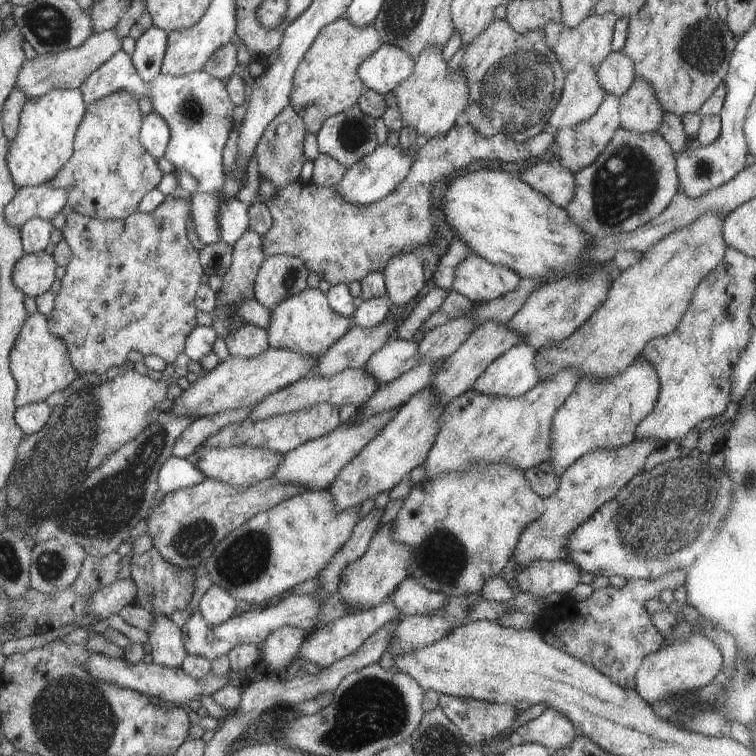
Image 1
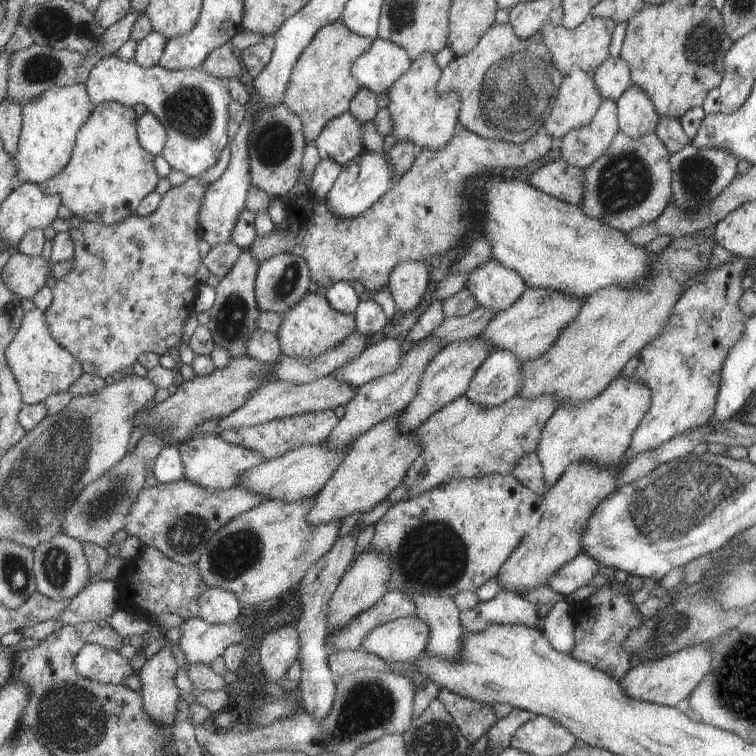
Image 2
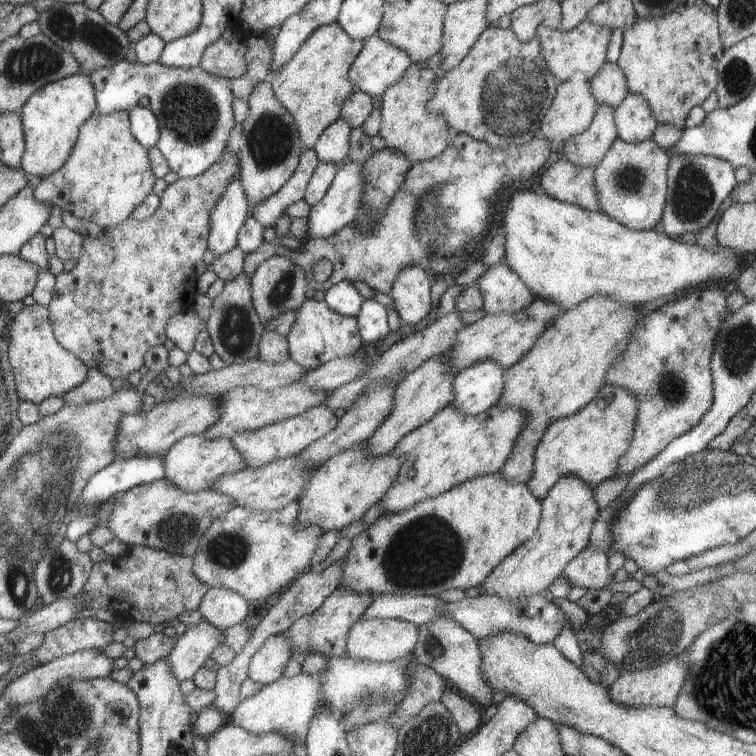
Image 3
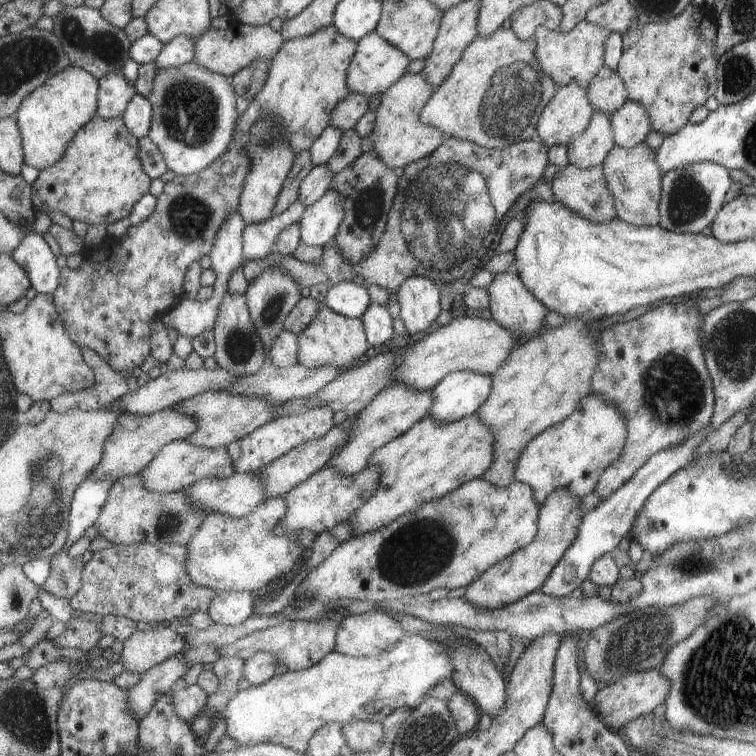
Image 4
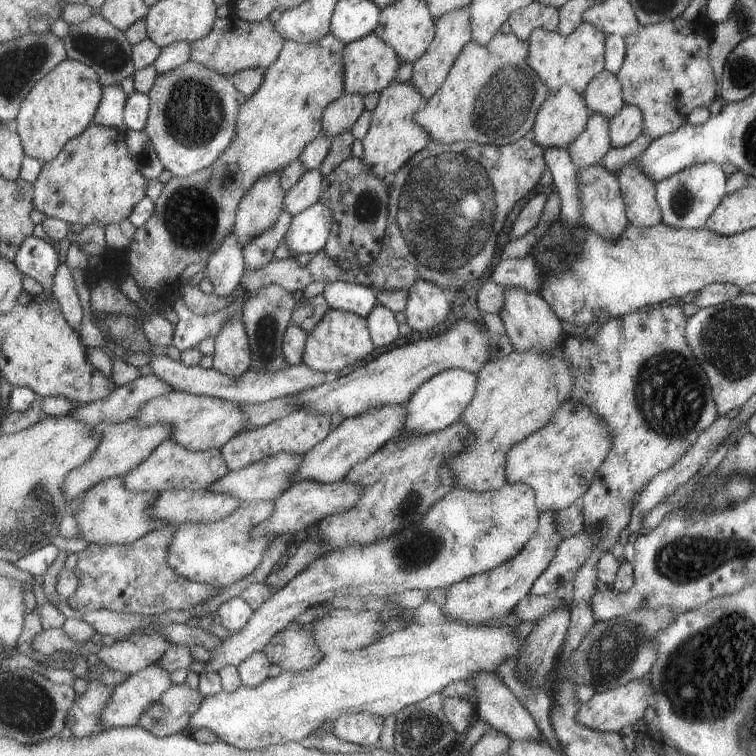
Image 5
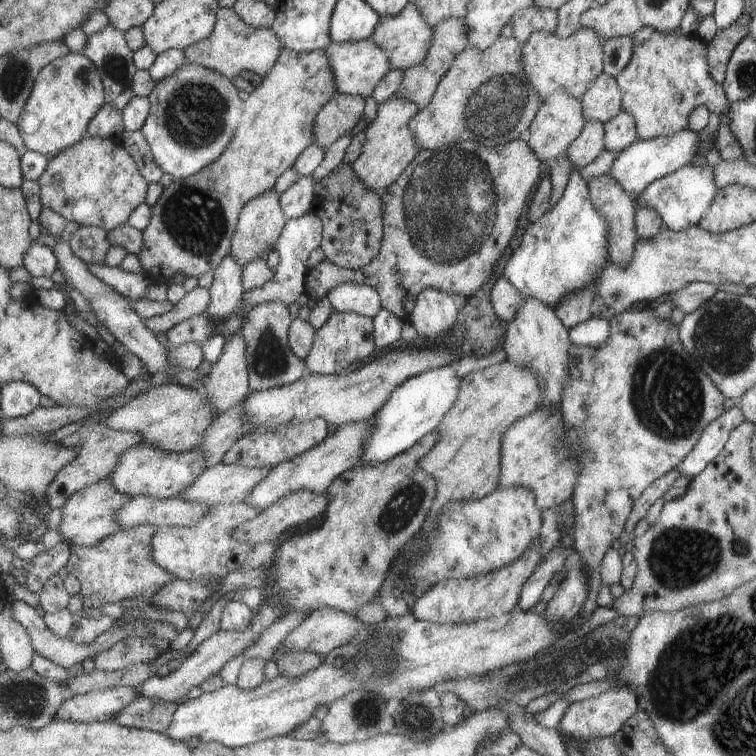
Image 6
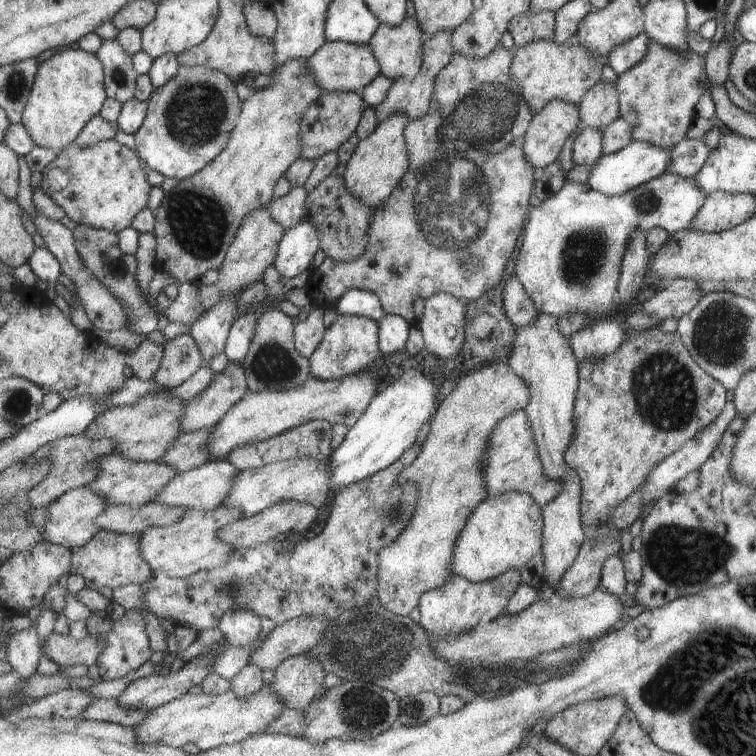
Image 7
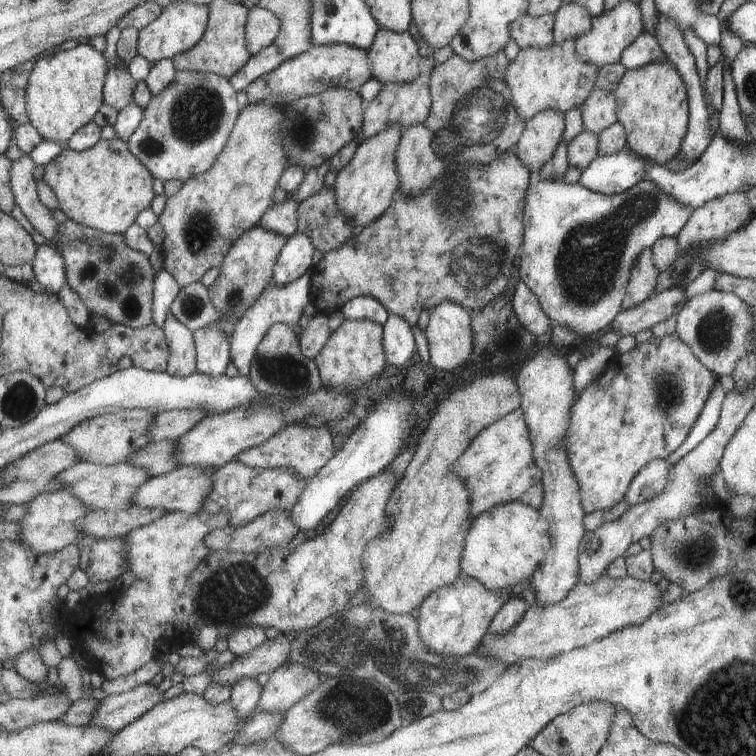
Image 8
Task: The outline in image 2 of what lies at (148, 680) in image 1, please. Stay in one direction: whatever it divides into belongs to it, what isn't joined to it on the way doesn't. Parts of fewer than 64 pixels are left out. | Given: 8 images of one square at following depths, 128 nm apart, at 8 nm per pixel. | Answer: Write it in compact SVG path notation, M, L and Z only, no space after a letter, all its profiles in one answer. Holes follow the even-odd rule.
M88 643L77 652L72 664L78 676L100 684L120 684L134 673L129 662L121 658L116 650L94 643Z

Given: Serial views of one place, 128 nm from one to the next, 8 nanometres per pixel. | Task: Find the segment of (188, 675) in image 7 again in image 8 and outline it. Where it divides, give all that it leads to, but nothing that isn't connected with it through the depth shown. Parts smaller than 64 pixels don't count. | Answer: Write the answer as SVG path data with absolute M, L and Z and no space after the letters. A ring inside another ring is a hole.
M156 680L139 684L127 692L112 693L99 701L88 724L99 725L114 734L161 703L162 693L157 691Z

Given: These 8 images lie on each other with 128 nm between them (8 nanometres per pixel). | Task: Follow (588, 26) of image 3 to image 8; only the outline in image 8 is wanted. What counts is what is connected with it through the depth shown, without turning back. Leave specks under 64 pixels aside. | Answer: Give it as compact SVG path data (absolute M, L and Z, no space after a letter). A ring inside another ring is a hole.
M567 38L543 48L519 49L515 58L509 61L503 76L518 115L530 119L547 109L557 109L565 114L569 109L580 106L594 88L598 69L580 59L574 48L574 39Z

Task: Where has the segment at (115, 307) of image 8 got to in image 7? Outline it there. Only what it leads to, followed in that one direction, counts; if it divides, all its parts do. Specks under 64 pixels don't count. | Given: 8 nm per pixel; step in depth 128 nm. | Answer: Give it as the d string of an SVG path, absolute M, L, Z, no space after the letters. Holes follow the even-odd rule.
M76 225L70 231L82 267L85 267L92 277L104 284L110 294L124 304L129 330L145 336L155 336L158 314L144 301L145 298L137 288L138 284L135 283L135 267L137 266L135 257L121 254L117 247L117 235L115 233L85 225Z

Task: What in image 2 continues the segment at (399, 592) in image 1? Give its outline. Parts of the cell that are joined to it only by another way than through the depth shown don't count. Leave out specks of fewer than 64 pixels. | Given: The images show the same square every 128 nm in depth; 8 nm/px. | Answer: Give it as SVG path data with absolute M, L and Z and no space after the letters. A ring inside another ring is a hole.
M411 594L409 600L417 608L416 617L425 622L429 630L427 645L421 656L453 660L461 648L459 638L463 632L453 597Z

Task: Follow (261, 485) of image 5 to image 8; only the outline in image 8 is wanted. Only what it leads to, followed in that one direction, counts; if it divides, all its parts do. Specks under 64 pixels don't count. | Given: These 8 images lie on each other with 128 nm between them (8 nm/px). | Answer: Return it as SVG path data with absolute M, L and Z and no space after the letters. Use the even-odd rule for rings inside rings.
M179 465L177 468L160 475L153 475L132 495L131 504L138 507L159 507L167 512L181 511L192 515L198 512L212 487L212 474L216 467L197 468L193 465Z

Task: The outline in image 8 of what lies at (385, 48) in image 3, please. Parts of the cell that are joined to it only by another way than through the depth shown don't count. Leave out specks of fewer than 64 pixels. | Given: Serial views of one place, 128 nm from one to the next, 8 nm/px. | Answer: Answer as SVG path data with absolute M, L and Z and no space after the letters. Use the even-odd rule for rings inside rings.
M343 43L315 45L302 52L301 55L287 59L266 75L258 76L257 79L250 82L245 89L246 99L248 103L269 98L273 100L273 97L279 96L296 99L323 92L329 87L341 87L357 91L361 84L372 77L371 60L367 50Z

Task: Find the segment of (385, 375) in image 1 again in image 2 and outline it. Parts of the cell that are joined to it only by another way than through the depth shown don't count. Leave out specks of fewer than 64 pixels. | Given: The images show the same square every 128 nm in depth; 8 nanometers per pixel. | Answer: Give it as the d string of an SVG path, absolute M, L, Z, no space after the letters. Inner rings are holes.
M383 338L375 344L368 343L358 358L353 358L347 364L331 370L329 376L355 388L369 380L384 376L399 366L403 354L401 344L402 340L393 338Z

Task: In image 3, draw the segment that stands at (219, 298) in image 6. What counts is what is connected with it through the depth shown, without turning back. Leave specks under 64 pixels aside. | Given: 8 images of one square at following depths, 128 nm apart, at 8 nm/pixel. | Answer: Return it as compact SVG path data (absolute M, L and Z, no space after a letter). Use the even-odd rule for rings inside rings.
M237 176L226 184L222 195L210 208L207 248L213 256L226 253L236 245L237 231L249 214L247 197ZM193 310L172 315L167 322L166 338L184 353L194 350L194 340L199 330L205 328L202 321Z

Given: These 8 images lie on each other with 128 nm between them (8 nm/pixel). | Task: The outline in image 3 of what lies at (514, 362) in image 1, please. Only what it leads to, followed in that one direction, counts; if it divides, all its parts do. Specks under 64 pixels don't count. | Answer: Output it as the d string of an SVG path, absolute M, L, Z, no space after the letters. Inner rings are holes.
M479 359L461 369L452 381L452 406L467 416L475 416L493 407L504 390L504 370L493 359Z

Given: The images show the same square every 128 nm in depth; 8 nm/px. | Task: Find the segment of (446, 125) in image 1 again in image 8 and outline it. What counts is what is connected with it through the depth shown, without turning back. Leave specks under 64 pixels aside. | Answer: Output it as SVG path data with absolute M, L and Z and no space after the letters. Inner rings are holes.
M391 124L390 127L363 140L352 158L338 171L332 184L337 208L342 215L354 222L357 231L383 214L393 201L394 192L398 190L395 152L401 140L401 128L399 124Z

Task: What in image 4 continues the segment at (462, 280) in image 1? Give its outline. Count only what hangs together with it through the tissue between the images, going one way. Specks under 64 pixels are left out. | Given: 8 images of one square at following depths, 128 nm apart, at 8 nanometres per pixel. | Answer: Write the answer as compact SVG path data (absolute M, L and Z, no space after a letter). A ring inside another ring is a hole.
M513 269L495 273L494 279L485 288L488 292L489 302L486 308L489 310L490 318L510 330L514 336L535 336L539 331L545 330L542 328L542 320L548 309L525 287Z

